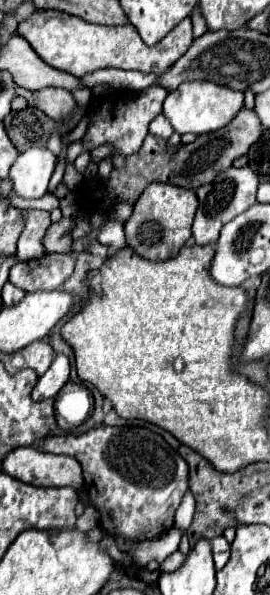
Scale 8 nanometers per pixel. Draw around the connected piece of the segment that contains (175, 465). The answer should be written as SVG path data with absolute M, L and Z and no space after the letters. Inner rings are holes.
M98 426L78 436L48 436L46 446L40 450L52 454L66 454L80 462L84 486L90 494L94 508L100 512L100 528L104 532L150 540L174 526L174 512L180 506L184 492L188 490L188 464L160 434L154 434L152 430L140 426Z

